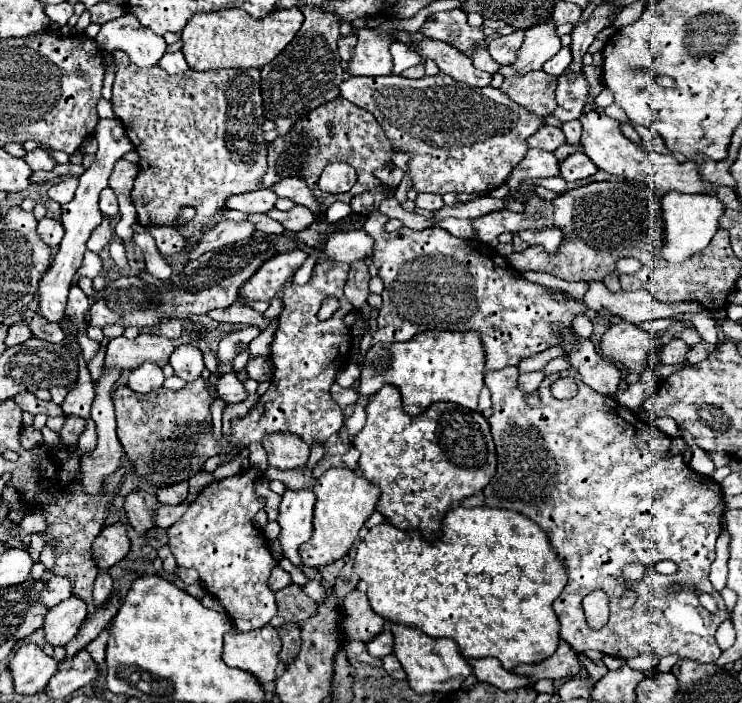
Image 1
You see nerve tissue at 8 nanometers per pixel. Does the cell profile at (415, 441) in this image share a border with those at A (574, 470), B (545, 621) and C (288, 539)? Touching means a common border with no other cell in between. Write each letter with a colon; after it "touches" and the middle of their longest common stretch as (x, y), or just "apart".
A: touches (495, 452)
B: touches (440, 528)
C: apart

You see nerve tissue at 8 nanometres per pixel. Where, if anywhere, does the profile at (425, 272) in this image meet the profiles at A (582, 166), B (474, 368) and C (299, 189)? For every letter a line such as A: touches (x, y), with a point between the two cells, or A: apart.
A: apart
B: touches (447, 330)
C: apart

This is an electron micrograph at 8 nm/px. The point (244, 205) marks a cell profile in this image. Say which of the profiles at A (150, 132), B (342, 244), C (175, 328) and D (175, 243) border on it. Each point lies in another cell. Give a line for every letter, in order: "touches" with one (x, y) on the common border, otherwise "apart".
A: touches (236, 194)
B: apart
C: apart
D: apart

